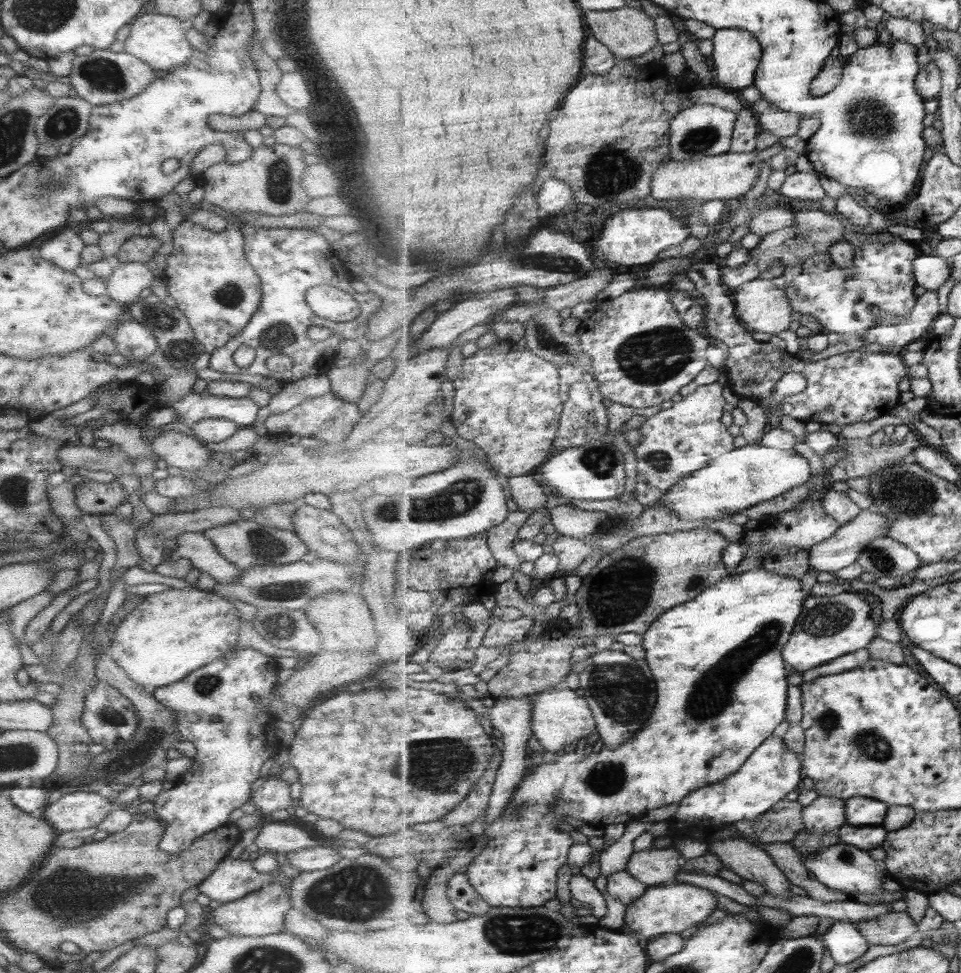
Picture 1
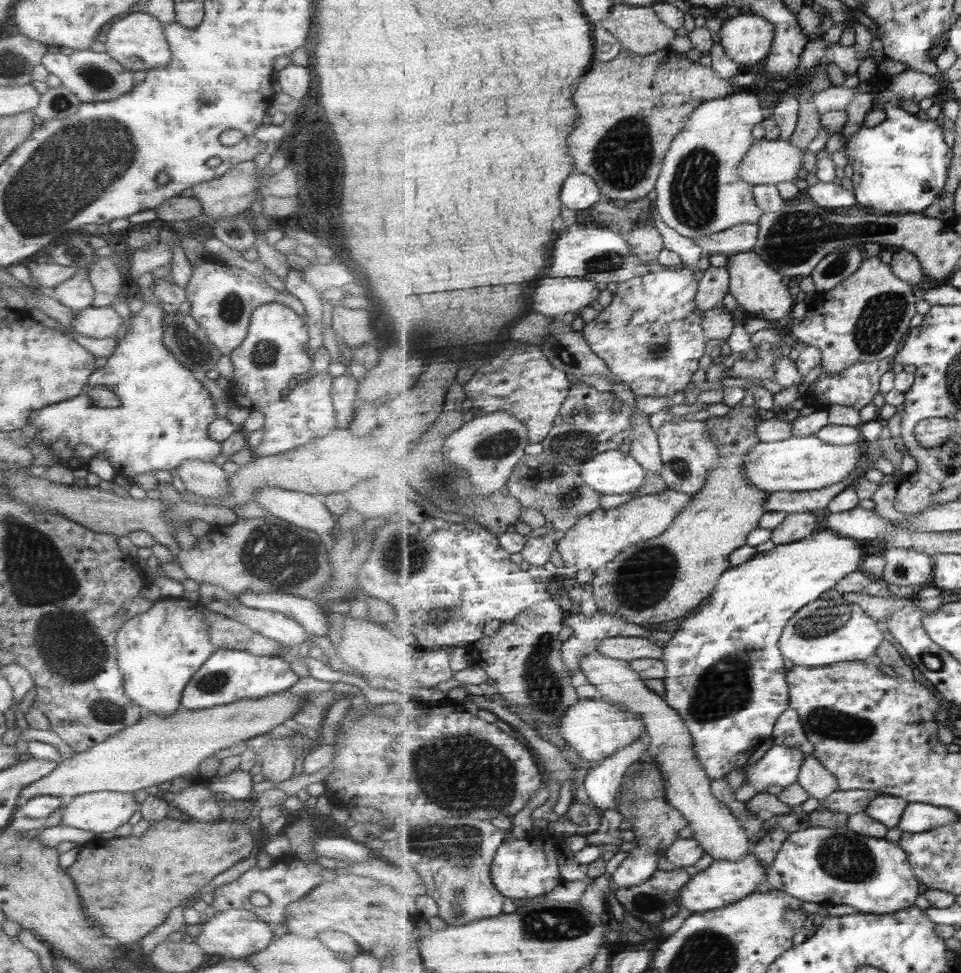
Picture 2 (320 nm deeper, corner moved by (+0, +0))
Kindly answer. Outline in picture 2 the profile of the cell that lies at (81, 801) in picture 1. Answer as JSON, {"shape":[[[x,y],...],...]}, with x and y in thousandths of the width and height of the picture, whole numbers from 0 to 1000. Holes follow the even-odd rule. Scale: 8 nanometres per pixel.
{"shape":[[[110,814],[84,816],[63,832],[63,849],[95,856],[98,860],[118,855],[144,832],[137,816]]]}

